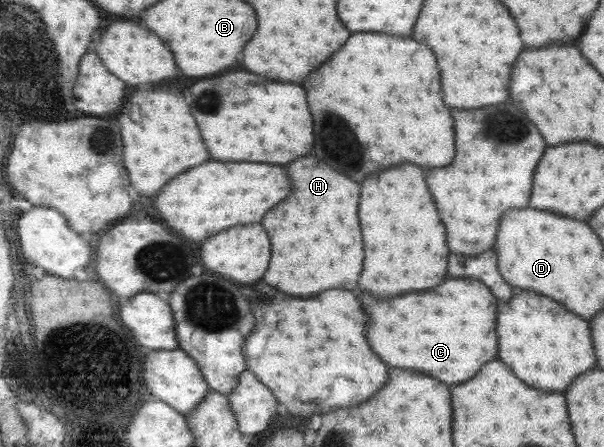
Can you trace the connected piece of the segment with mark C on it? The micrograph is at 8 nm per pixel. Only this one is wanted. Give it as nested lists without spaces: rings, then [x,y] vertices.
[[[449,278],[449,282],[445,282],[441,286],[435,286],[435,290],[413,292],[413,294],[405,294],[405,296],[397,296],[397,298],[389,298],[389,300],[375,300],[375,296],[371,296],[369,292],[361,291],[361,298],[365,298],[365,310],[369,310],[369,318],[371,318],[369,320],[369,342],[373,342],[373,350],[377,350],[377,354],[381,354],[381,358],[385,358],[385,362],[389,362],[389,366],[411,368],[415,372],[429,374],[431,378],[441,378],[441,382],[461,384],[461,382],[473,378],[483,364],[487,364],[489,360],[497,358],[497,334],[495,334],[497,300],[495,300],[495,296],[489,290],[491,290],[490,287],[485,286],[479,280],[473,280],[473,278]]]

